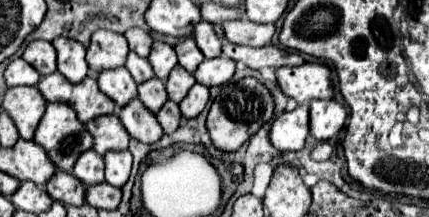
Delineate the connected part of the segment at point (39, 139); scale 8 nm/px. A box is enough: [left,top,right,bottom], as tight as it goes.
[34,103,94,169]

